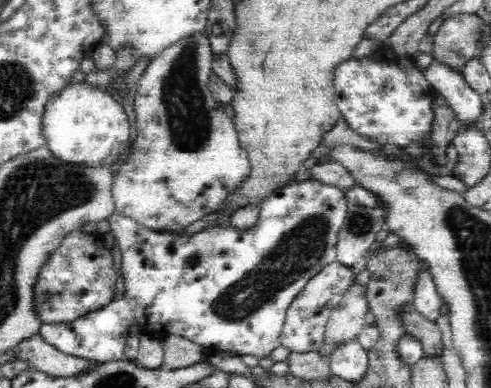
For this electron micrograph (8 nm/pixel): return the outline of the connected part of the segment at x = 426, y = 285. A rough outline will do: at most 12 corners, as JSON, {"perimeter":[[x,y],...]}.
{"perimeter":[[421,267],[412,305],[428,320],[440,316],[441,296]]}

